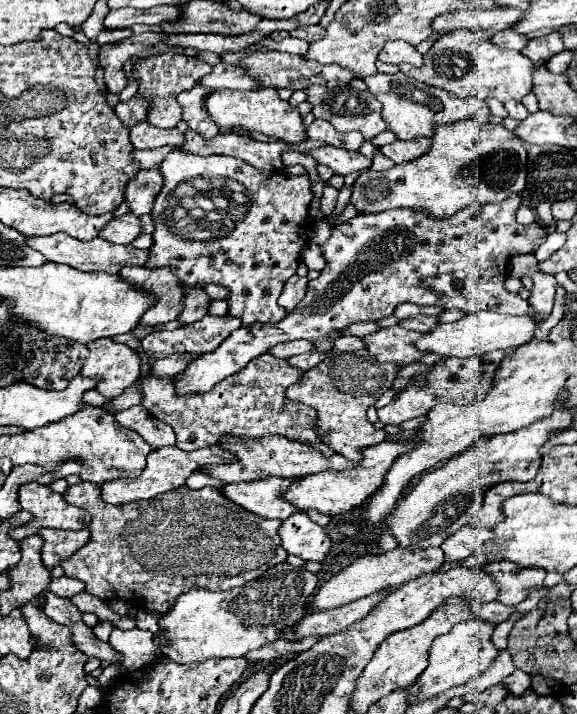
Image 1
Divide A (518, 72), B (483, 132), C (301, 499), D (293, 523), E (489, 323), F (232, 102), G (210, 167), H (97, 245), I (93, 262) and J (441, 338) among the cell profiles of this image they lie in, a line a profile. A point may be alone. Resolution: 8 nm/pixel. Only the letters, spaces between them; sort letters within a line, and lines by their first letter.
A
B
C
D
E J
F
G
H I

